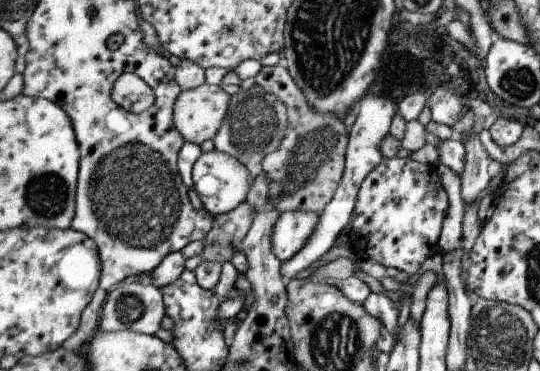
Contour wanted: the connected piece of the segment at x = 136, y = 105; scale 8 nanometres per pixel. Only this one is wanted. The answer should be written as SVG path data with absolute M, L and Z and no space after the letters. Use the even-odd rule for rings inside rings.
M122 73L114 83L111 97L124 110L141 113L148 110L155 101L150 85L134 73Z

